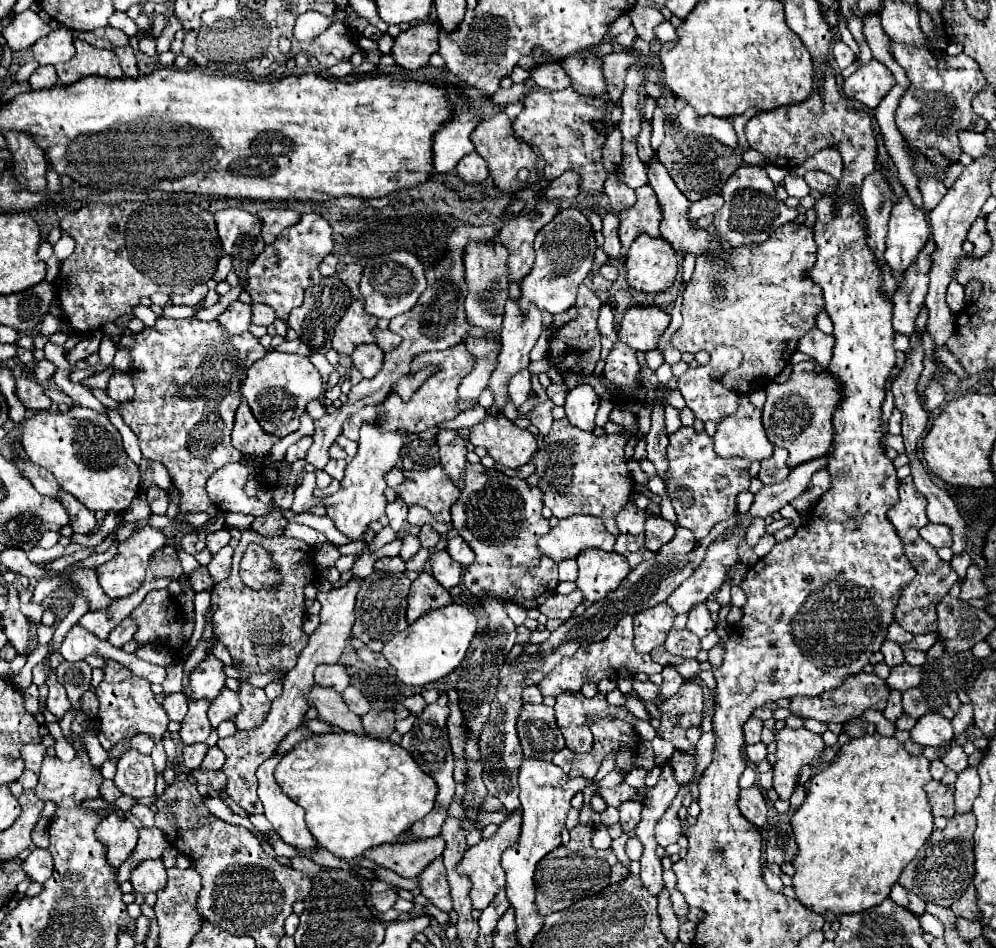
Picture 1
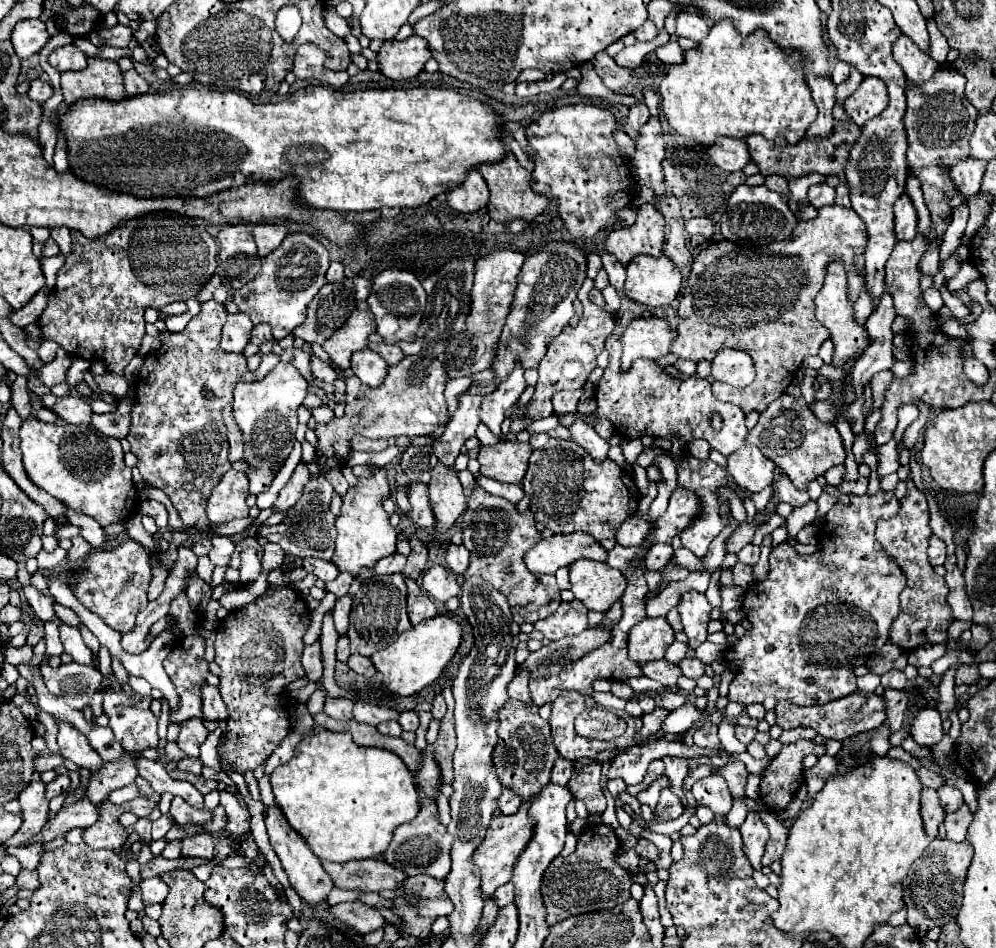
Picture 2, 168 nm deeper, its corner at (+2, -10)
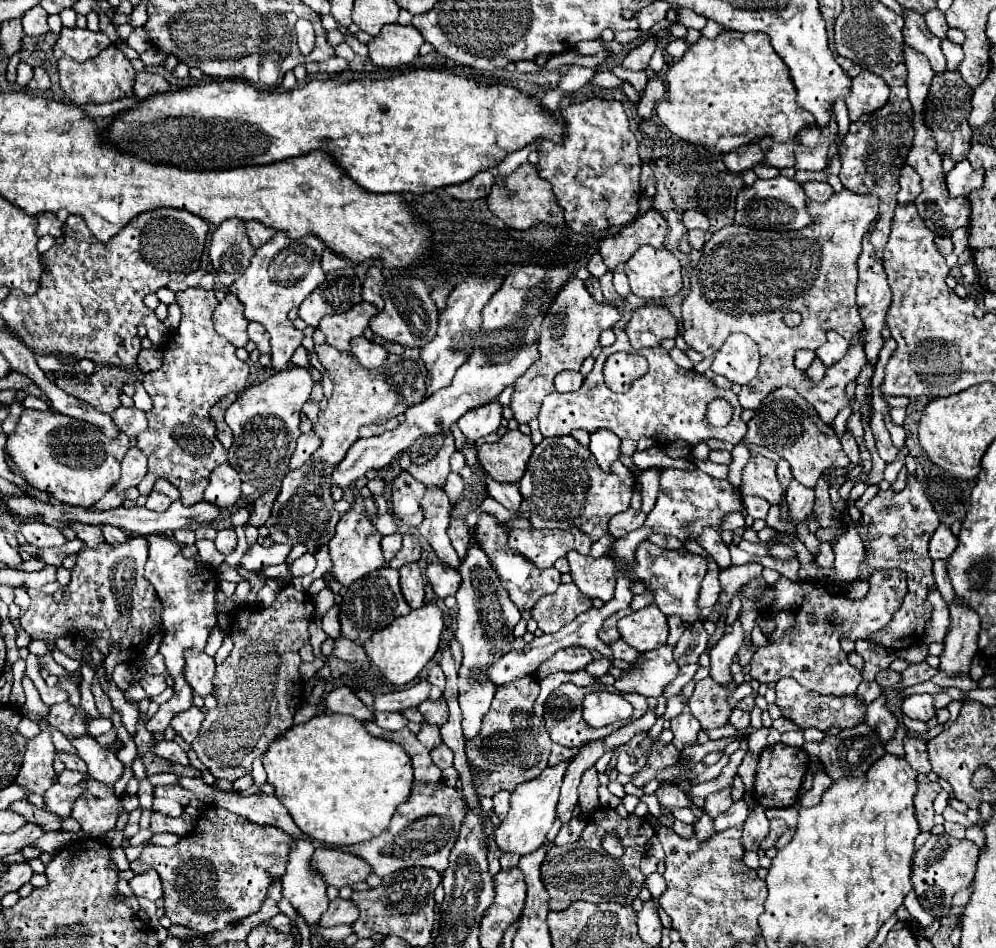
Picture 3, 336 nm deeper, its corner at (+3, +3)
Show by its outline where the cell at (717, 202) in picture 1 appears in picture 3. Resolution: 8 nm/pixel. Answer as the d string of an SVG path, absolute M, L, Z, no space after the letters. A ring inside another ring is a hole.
M687 209L683 213L683 225L691 231L691 229L709 229L709 217L701 211L701 209Z

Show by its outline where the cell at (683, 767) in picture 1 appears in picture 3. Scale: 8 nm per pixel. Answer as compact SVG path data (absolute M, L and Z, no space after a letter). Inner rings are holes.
M731 787L729 789L721 789L721 791L715 791L711 793L707 799L705 799L705 811L711 815L711 817L717 817L719 813L727 811L731 807L733 799L731 799Z

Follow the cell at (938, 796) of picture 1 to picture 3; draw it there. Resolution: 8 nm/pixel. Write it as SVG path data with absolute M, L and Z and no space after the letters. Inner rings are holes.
M919 775L917 777L917 793L915 793L915 813L917 813L917 821L921 831L931 831L933 827L933 799L941 793L941 785L939 783L931 783L927 779L927 775Z

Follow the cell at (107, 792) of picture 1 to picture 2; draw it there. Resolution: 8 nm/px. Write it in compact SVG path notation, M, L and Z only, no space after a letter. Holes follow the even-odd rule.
M88 800L64 806L52 820L48 820L44 824L44 828L38 834L32 836L30 842L32 844L52 842L54 838L58 838L60 834L64 834L72 828L86 828L86 826L94 824L96 816L98 816L98 804L90 804Z

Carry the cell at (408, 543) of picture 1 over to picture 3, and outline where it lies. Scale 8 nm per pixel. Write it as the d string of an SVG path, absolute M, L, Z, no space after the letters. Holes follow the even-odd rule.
M391 513L377 517L375 527L381 531L381 535L389 535L389 533L395 533L397 531L397 523L395 523L395 517Z

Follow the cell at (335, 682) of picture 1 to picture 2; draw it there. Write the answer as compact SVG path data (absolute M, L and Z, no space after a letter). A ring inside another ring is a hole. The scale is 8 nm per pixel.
M326 696L324 712L326 712L330 718L334 718L334 720L352 720L352 706L354 706L352 700Z

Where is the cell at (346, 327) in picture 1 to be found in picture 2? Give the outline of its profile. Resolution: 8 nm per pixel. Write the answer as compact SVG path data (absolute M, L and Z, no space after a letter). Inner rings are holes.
M356 310L350 320L346 320L346 324L322 344L322 348L342 370L346 370L350 366L350 356L356 350L364 350L368 346L368 336L374 332L374 328L374 314L370 310Z

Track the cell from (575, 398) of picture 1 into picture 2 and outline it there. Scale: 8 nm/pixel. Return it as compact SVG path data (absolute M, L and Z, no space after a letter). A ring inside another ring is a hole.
M576 420L572 426L570 426L570 432L572 432L572 440L576 444L580 444L590 456L594 462L604 462L608 458L608 448L610 448L610 442L608 440L602 440L590 426L582 424L582 420Z

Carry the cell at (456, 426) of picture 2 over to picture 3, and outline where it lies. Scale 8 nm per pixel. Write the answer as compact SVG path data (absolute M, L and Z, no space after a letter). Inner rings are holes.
M451 429L443 431L443 447L439 449L439 453L427 463L427 465L411 465L407 471L421 483L425 485L437 485L437 487L443 487L445 485L445 479L447 475L451 473L449 469L449 457L455 453L455 439L453 439L453 433Z

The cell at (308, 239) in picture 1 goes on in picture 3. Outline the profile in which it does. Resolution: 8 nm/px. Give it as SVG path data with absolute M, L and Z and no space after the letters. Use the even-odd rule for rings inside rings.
M277 231L263 247L259 247L255 251L255 257L251 259L251 265L247 267L247 271L243 273L241 279L237 279L229 291L233 291L233 295L237 295L237 299L245 305L245 317L249 321L259 321L265 325L265 329L271 335L271 367L275 371L285 371L293 351L301 345L303 341L303 331L295 329L293 323L289 323L287 313L297 307L317 285L321 285L325 281L325 273L321 271L321 253L325 249L325 243L321 243L321 239L315 239L315 235L305 235L301 239L289 239L289 235L283 235L283 231Z

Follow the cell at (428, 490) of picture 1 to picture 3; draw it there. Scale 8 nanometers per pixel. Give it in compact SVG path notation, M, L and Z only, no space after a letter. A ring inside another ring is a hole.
M403 471L393 481L393 515L403 519L407 525L417 527L423 521L421 513L421 497L425 493L425 485L417 483L413 475Z

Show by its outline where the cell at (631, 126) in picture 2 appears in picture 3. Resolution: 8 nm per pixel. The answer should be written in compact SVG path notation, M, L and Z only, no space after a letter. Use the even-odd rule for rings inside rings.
M613 67L611 71L613 71L615 75L619 75L619 77L623 77L625 81L629 81L639 95L641 95L641 91L643 91L645 85L647 85L647 73L645 73L645 71L627 71L627 69L623 69L623 67Z

